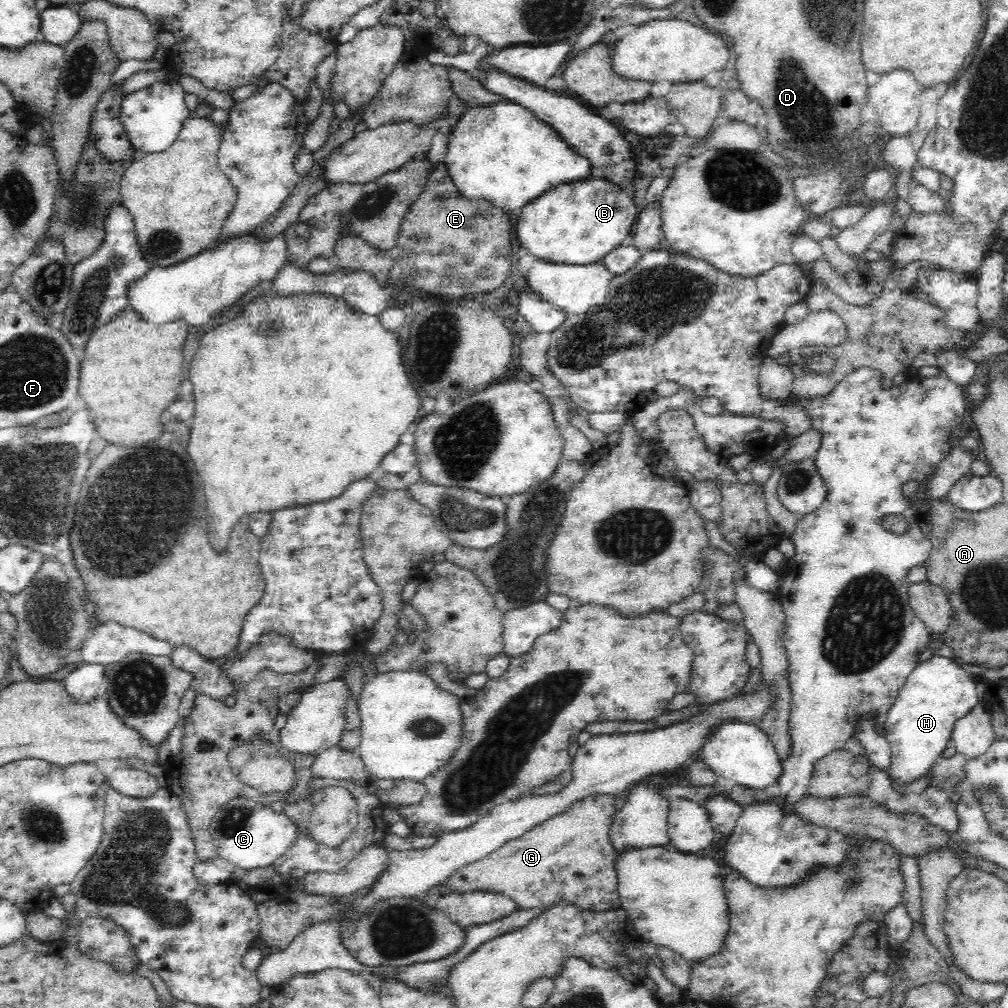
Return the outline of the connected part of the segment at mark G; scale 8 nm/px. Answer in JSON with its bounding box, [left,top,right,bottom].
[441,795,621,913]

